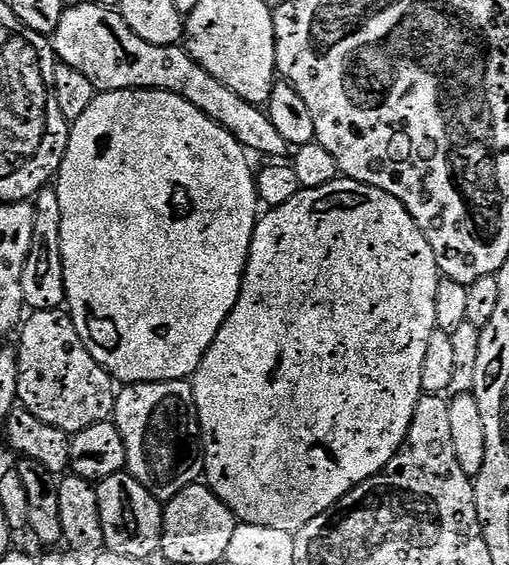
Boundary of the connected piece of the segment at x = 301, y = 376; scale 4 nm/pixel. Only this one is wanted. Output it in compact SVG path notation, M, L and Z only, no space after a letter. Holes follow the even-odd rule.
M340 177L333 181L329 181L329 185L304 187L289 201L285 201L285 205L270 208L270 210L256 222L253 241L251 242L251 252L247 258L247 271L243 274L243 288L239 294L237 305L229 313L225 325L221 325L221 329L217 333L213 345L205 353L201 365L195 370L193 376L195 408L199 414L199 430L203 432L202 445L203 454L205 456L205 479L217 498L219 498L229 510L234 511L236 520L252 523L253 525L269 525L273 529L285 529L292 533L298 532L300 527L304 527L309 521L313 521L313 517L325 513L329 508L333 507L337 501L341 501L341 497L345 497L349 494L354 487L361 485L369 477L379 474L380 471L384 471L389 465L391 458L401 450L403 443L407 440L407 434L411 428L415 410L417 409L420 399L422 399L425 394L422 385L422 373L425 370L426 353L429 350L430 338L433 337L437 330L437 289L439 288L441 276L439 273L439 266L435 260L435 254L427 239L419 239L419 243L423 243L423 263L415 263L415 271L423 271L423 275L415 275L415 279L423 279L423 283L407 283L407 279L411 279L411 275L395 275L395 263L375 263L375 259L379 259L379 255L367 255L367 211L371 211L371 219L375 219L375 207L367 207L367 195L371 195L371 203L375 203L375 199L379 199L379 203L387 203L387 207L391 207L391 215L379 215L379 219L383 219L383 223L387 223L387 219L395 219L395 211L399 211L399 219L403 219L403 223L407 223L407 227L411 227L414 217L407 212L405 205L397 197L393 197L389 193L385 193L376 187L365 185L356 179L348 179L346 177ZM383 267L387 267L387 275L379 275L379 271L383 271Z

